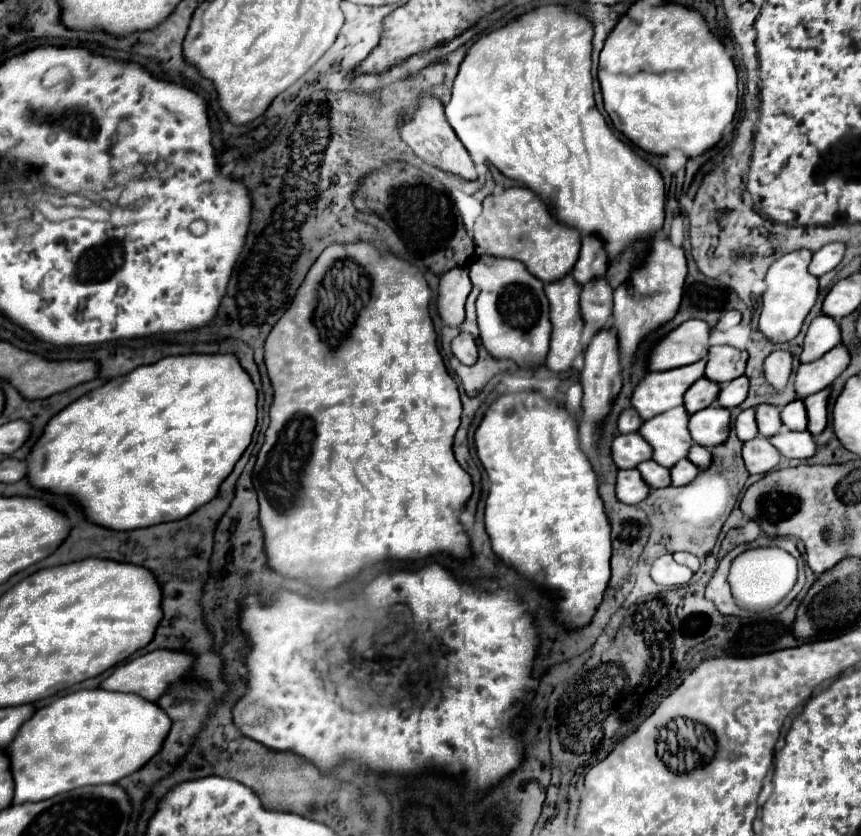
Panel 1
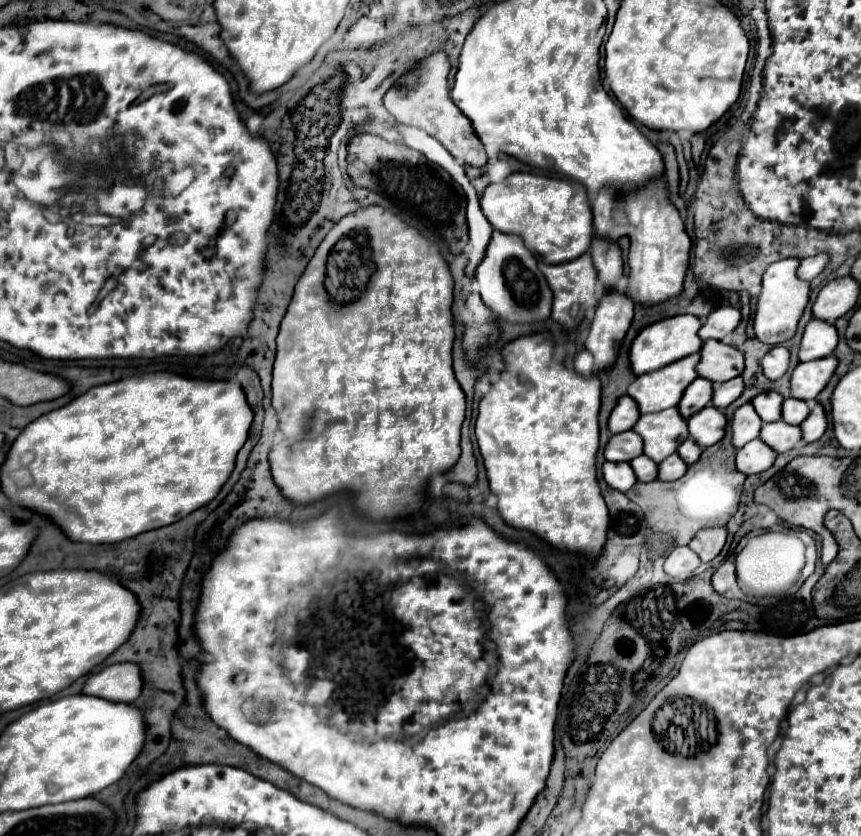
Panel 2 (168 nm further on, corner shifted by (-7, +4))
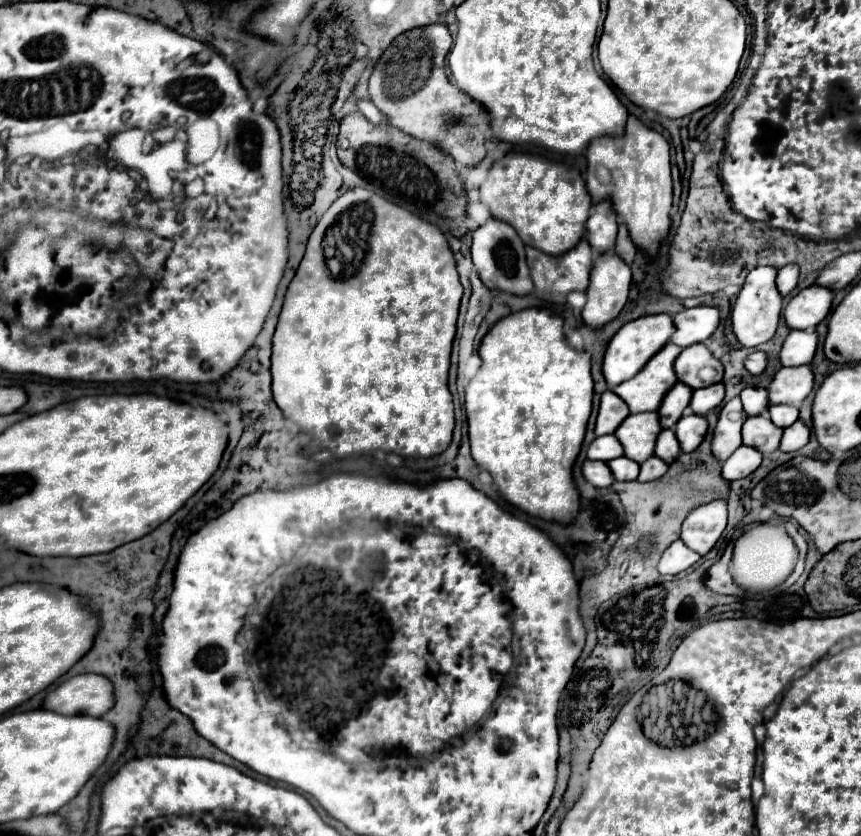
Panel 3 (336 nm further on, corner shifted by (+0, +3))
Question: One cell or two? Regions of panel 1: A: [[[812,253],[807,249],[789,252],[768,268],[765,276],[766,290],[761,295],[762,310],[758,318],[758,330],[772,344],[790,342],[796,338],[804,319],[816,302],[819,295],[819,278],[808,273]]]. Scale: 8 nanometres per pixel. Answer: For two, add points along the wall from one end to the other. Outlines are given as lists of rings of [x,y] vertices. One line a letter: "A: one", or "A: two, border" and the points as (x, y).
A: one

